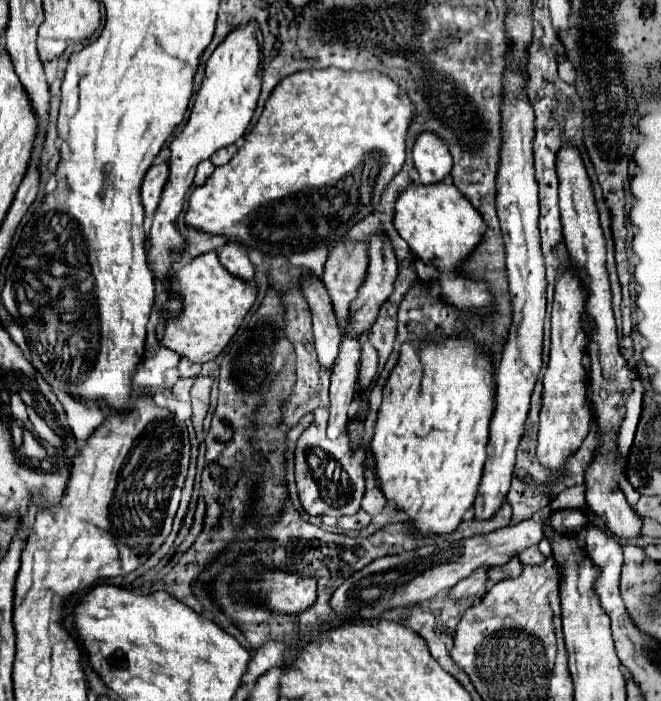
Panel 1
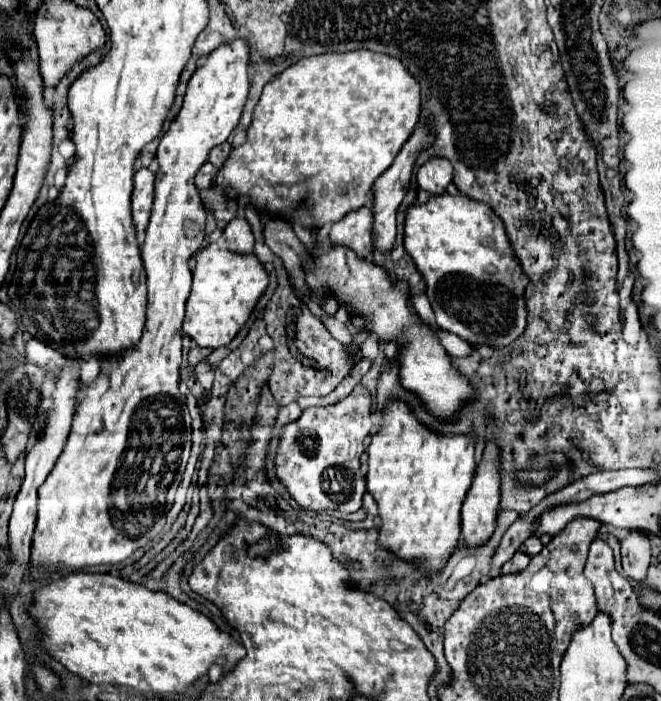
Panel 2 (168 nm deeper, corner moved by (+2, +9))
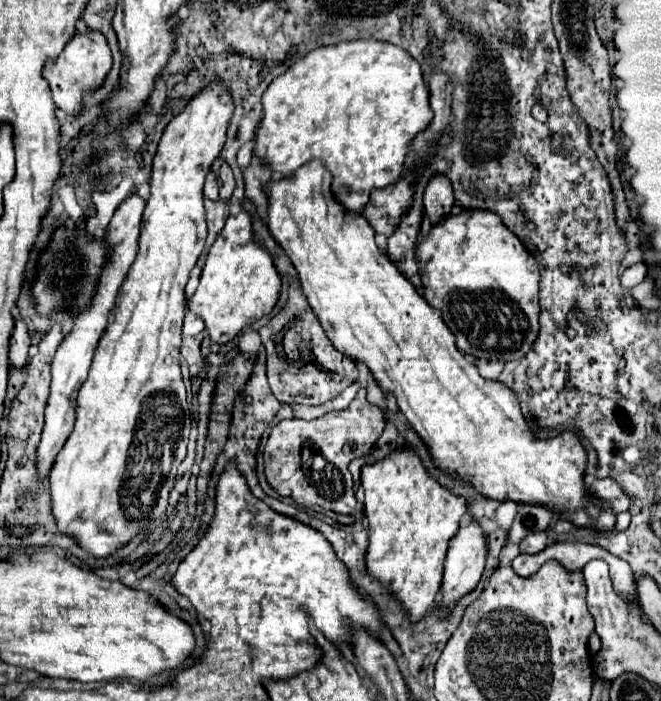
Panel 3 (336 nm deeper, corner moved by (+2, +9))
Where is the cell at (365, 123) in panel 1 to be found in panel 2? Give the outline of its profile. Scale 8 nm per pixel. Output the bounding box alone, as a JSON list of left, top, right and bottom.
[217,50,419,230]

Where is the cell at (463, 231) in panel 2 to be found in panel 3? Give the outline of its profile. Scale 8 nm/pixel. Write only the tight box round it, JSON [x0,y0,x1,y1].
[415,174,539,360]

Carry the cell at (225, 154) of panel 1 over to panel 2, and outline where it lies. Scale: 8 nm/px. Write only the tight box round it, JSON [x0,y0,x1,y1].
[209,142,231,168]

